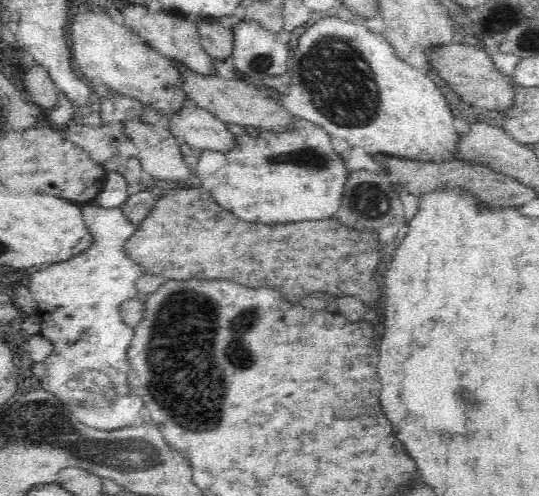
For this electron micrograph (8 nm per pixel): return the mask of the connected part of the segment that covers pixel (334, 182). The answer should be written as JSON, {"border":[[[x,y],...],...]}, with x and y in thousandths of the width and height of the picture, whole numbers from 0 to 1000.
{"border":[[[555,236],[532,256],[477,258],[451,274],[434,272],[430,292],[417,304],[384,302],[365,306],[367,327],[358,341],[362,367],[386,381],[401,407],[430,425],[447,442],[481,450],[540,450],[607,442],[633,417],[638,377],[651,343],[625,313],[614,290],[614,276],[594,252]]]}

